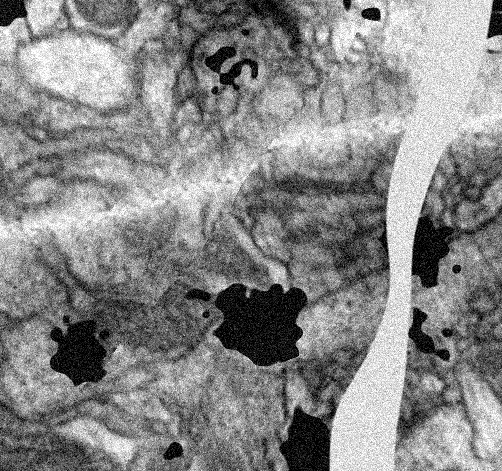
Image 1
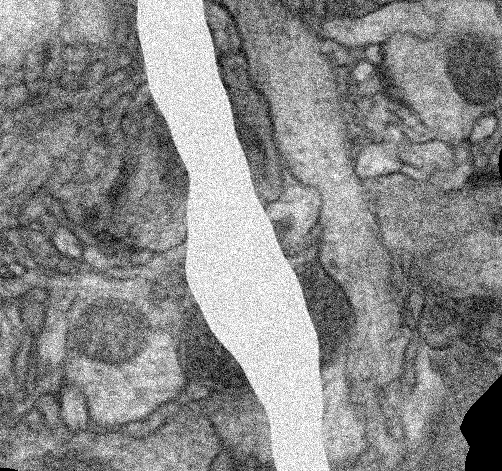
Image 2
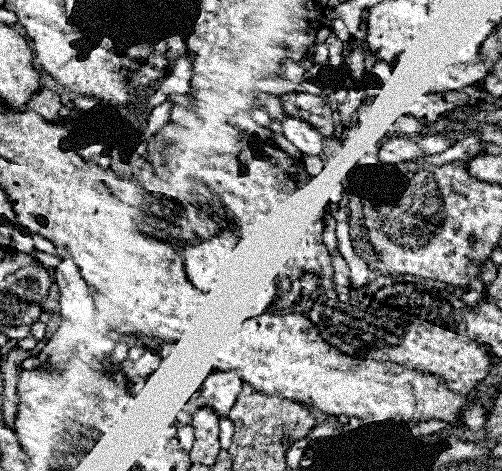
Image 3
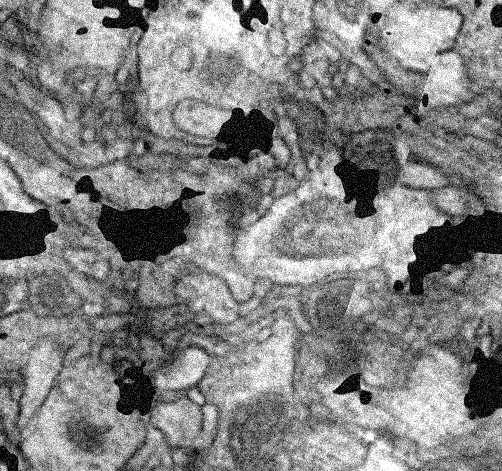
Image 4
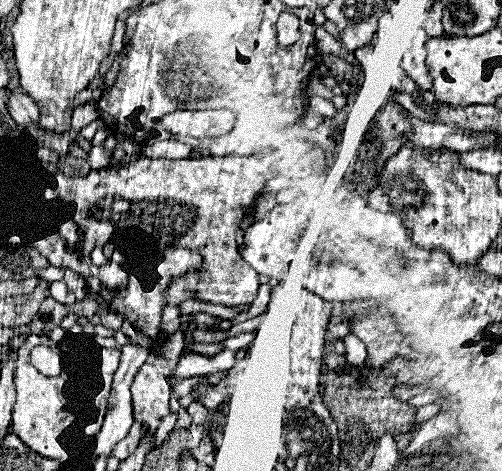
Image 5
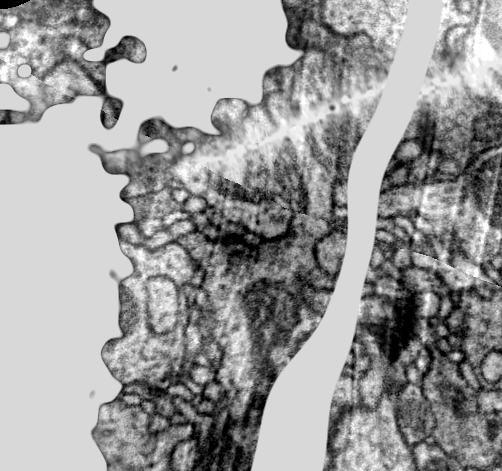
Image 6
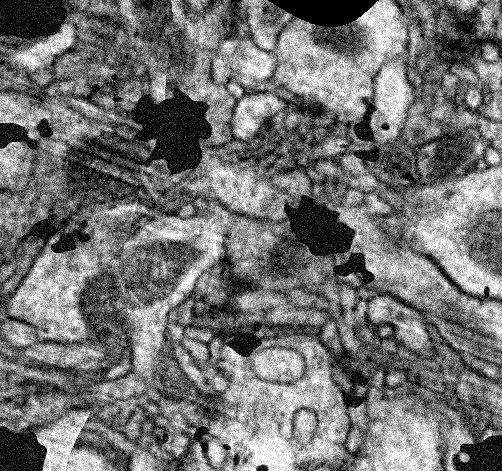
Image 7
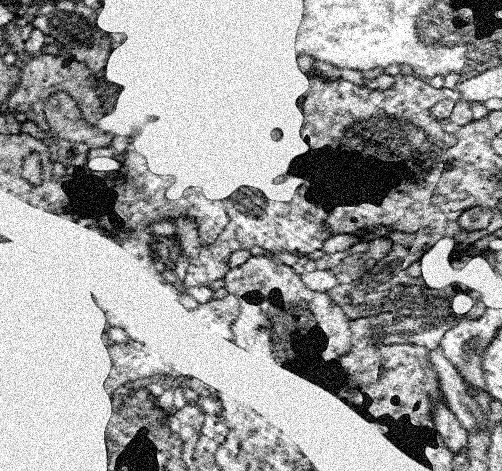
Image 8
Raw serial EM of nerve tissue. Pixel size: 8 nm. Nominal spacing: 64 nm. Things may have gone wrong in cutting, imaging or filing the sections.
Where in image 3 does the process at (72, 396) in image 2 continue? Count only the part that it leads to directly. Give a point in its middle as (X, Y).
(496, 169)

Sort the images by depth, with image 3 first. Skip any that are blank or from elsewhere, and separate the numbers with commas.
3, 2, 1, 7, 4, 6, 5, 8

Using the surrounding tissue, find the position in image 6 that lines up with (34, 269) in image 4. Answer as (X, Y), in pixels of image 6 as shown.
(395, 442)

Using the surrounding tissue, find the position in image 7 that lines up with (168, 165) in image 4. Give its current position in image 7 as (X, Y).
(301, 312)

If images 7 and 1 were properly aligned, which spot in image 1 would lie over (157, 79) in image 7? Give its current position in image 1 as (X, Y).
(214, 406)

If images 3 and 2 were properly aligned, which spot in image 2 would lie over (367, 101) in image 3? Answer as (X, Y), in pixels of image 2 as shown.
(26, 297)

